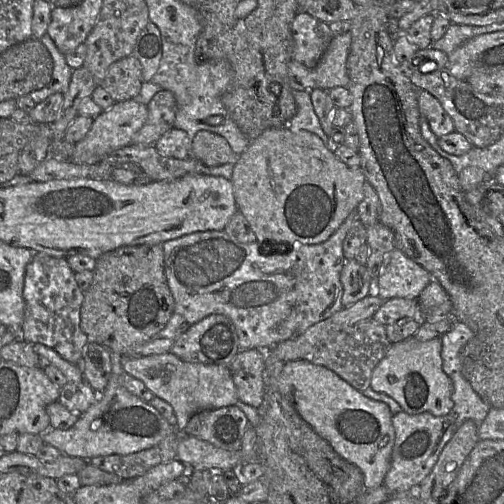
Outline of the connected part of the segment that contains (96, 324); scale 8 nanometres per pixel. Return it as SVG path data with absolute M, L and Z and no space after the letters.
M162 244L122 246L101 255L80 310L80 327L90 340L121 356L139 357L138 349L157 337L174 310L164 271Z

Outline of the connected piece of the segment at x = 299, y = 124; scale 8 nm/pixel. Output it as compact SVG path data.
M293 90L293 96L296 102L297 111L289 120L287 127L311 132L317 135L325 145L333 147L333 142L323 131L320 121L315 114L311 102L310 91Z

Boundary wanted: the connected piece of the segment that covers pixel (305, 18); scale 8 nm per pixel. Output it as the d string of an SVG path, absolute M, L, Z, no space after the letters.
M298 11L291 24L292 60L313 69L321 60L334 35L328 24Z

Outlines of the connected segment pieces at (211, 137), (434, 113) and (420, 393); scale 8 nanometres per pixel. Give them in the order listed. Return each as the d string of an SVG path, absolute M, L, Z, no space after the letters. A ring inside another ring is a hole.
M200 130L195 134L192 141L192 155L206 166L236 162L236 155L227 140L219 134L206 130Z
M417 90L421 117L429 123L431 131L439 138L455 131L454 122L440 102L425 90Z
M411 337L392 343L386 355L373 369L370 387L396 400L408 414L428 412L434 416L443 416L451 413L454 405L453 384L443 371L441 349L440 338L419 341Z

